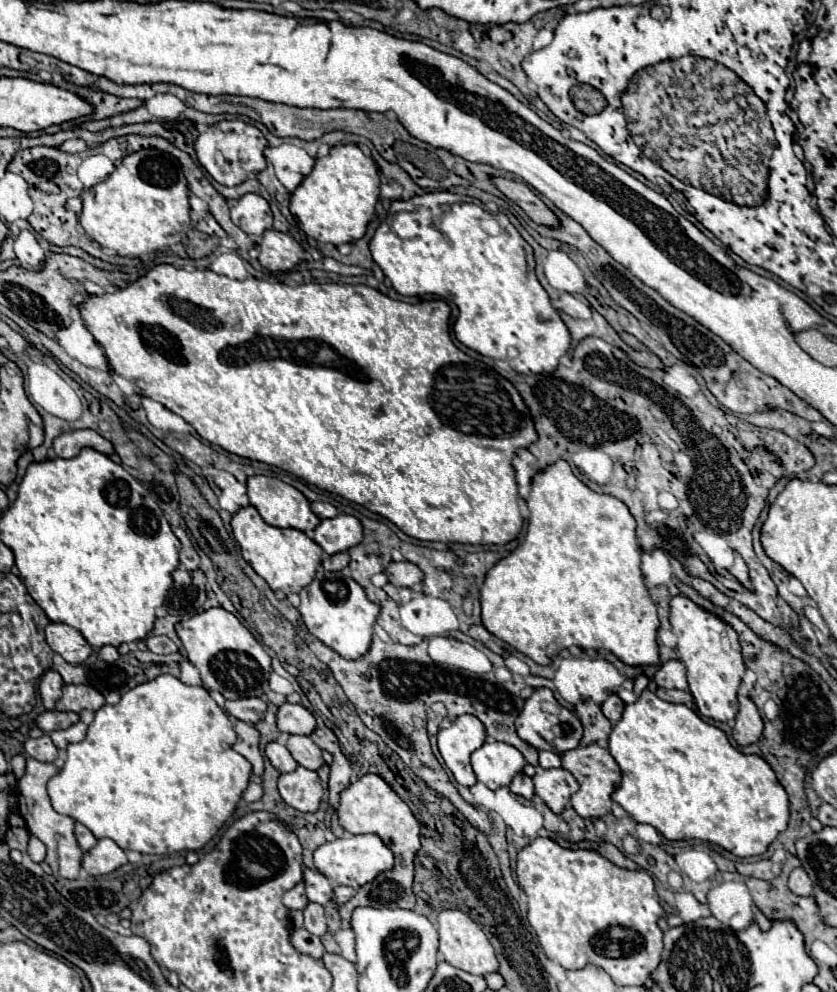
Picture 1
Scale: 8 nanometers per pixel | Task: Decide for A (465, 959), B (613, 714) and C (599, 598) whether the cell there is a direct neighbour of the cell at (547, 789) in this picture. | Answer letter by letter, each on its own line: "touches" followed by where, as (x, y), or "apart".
A: apart
B: apart
C: apart

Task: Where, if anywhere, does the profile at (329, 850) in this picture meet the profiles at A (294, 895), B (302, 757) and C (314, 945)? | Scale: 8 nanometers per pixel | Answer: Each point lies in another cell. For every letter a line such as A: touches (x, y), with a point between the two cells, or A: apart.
A: apart
B: apart
C: apart

